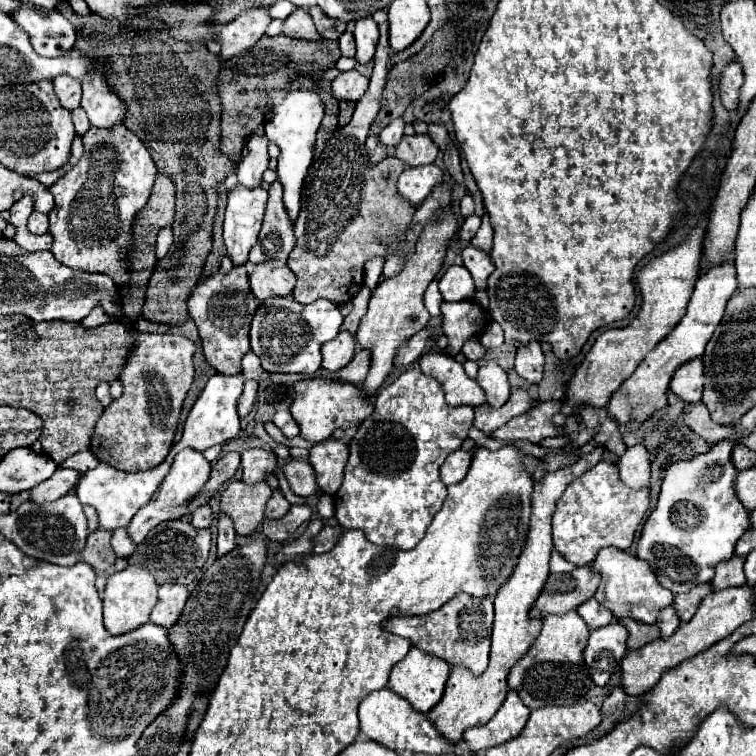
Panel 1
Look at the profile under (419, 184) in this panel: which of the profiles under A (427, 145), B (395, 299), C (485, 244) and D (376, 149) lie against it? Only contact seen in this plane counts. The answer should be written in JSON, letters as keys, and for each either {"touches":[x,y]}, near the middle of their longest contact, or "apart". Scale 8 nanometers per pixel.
{"A":{"touches":[419,166]},"B":{"touches":[430,195]},"C":"apart","D":"apart"}

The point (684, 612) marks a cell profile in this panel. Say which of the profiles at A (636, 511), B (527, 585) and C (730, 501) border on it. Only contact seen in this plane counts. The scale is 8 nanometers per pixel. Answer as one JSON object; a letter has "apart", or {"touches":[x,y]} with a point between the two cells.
{"A":"apart","B":"apart","C":{"touches":[691,588]}}

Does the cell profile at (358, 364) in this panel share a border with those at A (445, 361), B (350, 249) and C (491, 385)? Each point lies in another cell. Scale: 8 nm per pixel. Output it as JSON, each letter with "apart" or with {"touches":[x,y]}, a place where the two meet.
{"A":"apart","B":"apart","C":"apart"}

